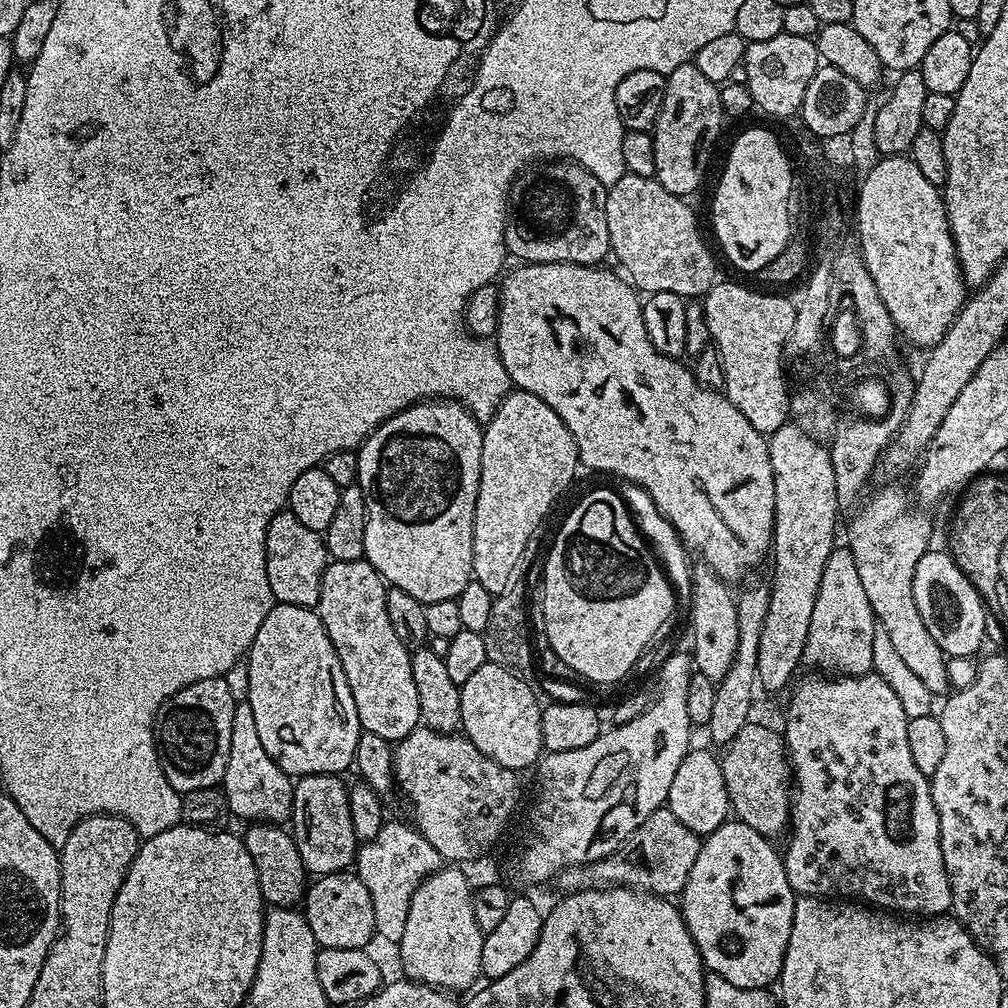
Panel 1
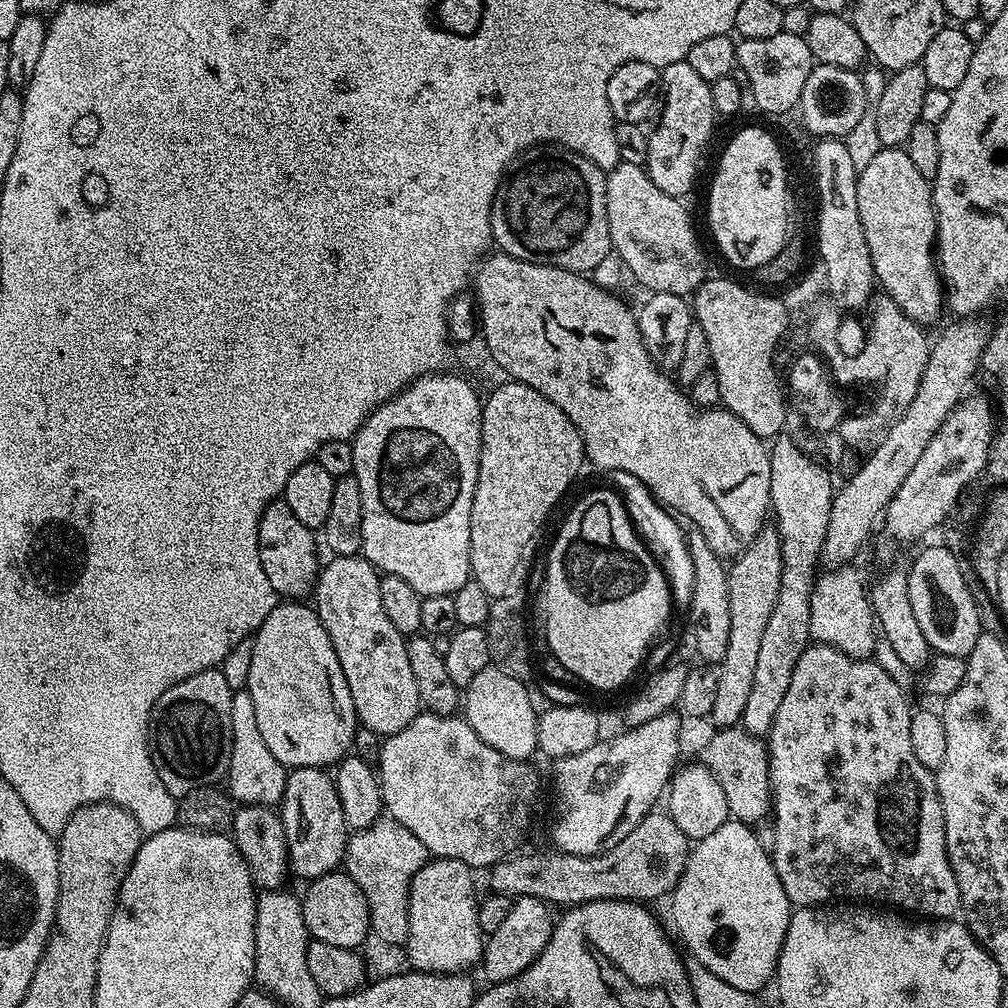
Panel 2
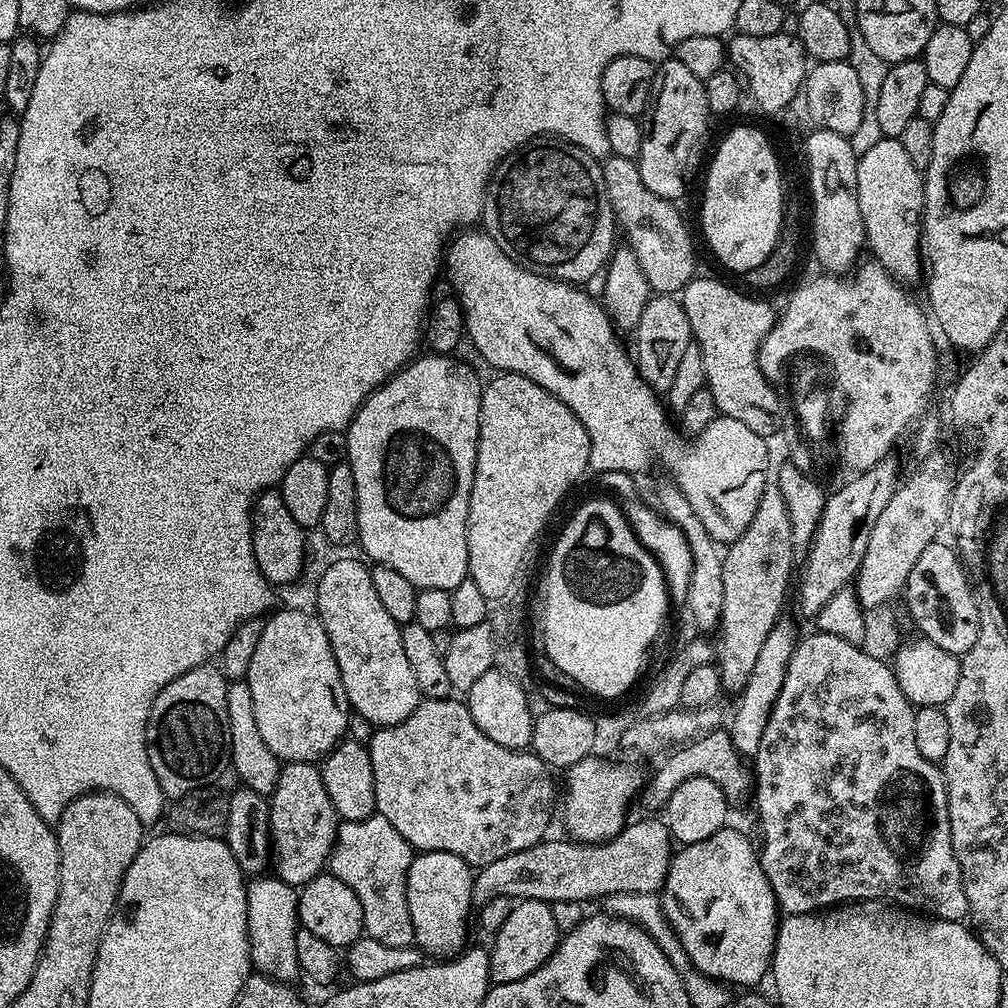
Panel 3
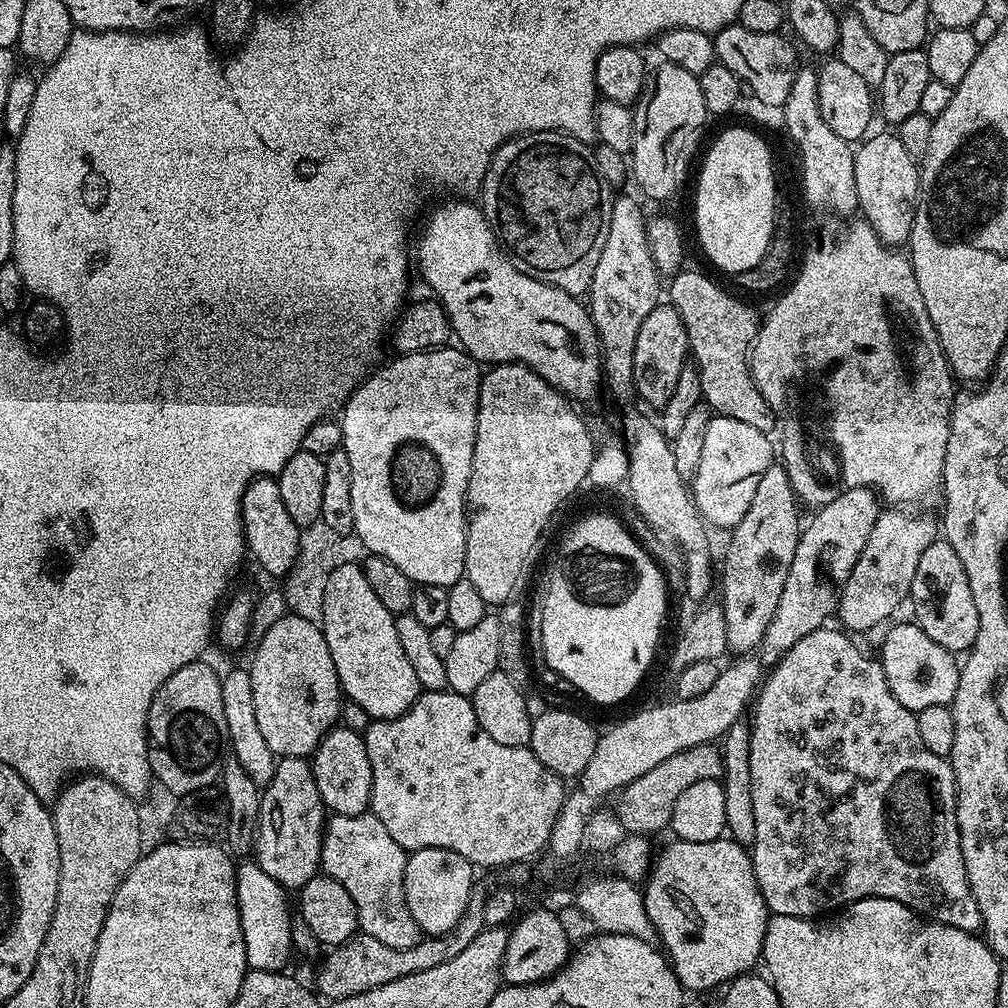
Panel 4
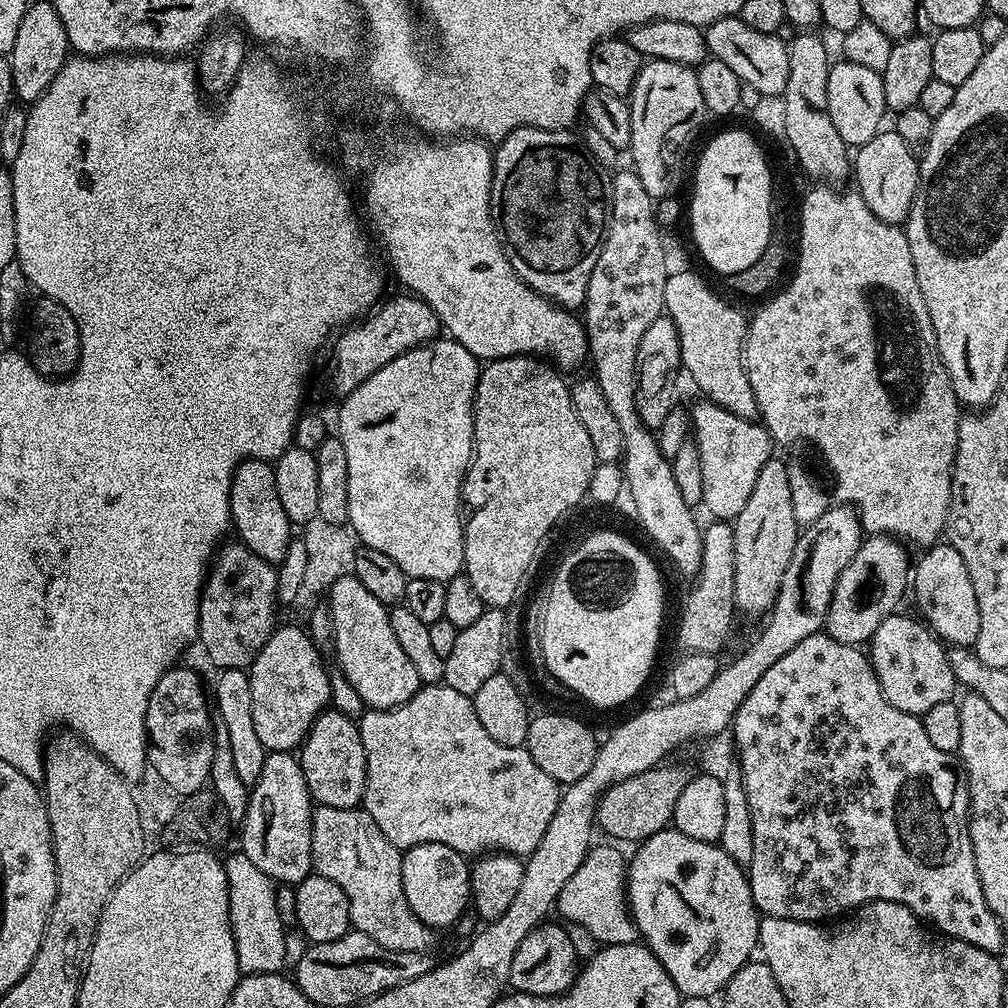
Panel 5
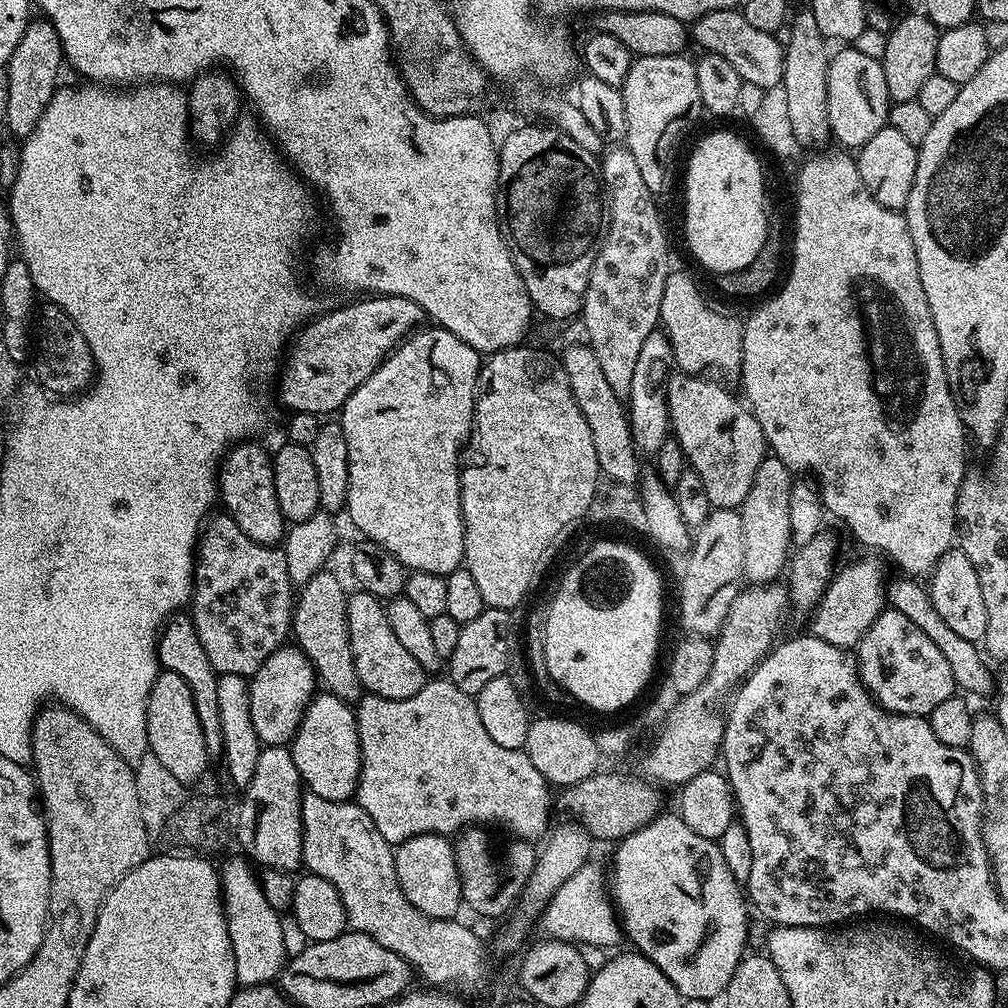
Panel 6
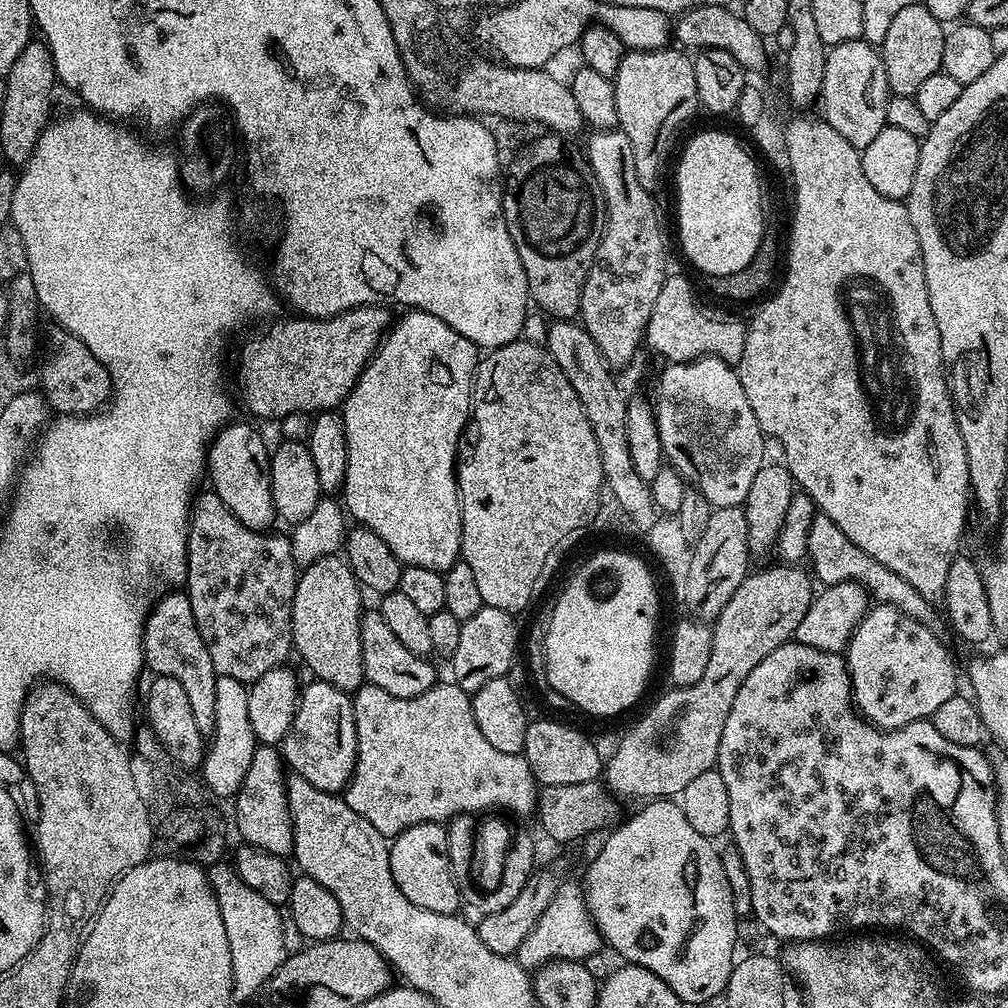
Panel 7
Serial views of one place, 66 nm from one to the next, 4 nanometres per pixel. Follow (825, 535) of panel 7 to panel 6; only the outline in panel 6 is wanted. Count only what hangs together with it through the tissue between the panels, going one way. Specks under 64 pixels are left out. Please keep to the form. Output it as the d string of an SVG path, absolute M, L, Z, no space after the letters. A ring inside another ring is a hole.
M889 579L887 581L886 600L890 607L898 610L898 614L910 618L910 622L914 622L914 626L918 626L918 630L922 630L926 634L926 638L930 638L930 642L934 642L934 646L938 646L938 650L942 650L942 654L950 666L950 674L954 674L954 682L961 693L973 692L976 696L991 697L994 692L994 672L992 676L991 670L984 665L985 657L982 655L981 649L973 641L954 634L954 630L950 630L950 626L946 626L946 622L942 622L938 610L934 610L927 587L919 579L900 579L904 580Z

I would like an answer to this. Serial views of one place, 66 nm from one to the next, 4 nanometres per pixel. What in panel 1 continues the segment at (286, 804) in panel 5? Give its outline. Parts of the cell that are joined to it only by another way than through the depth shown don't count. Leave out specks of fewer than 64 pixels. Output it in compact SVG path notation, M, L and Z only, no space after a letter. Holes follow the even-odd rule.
M314 774L313 776L301 776L292 785L290 831L296 839L298 854L302 854L302 866L305 873L311 874L313 877L351 869L356 858L358 841L354 834L354 822L350 822L349 785L343 784L340 780L343 779L339 775Z

